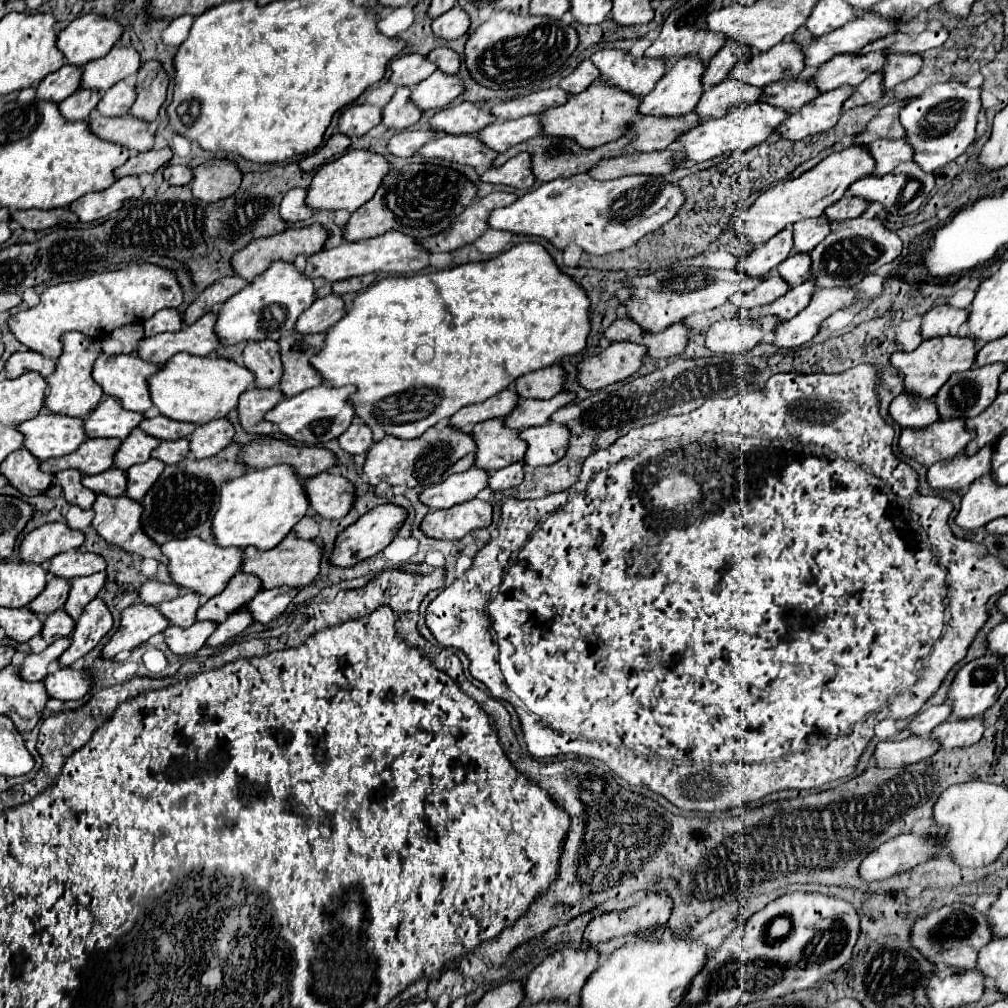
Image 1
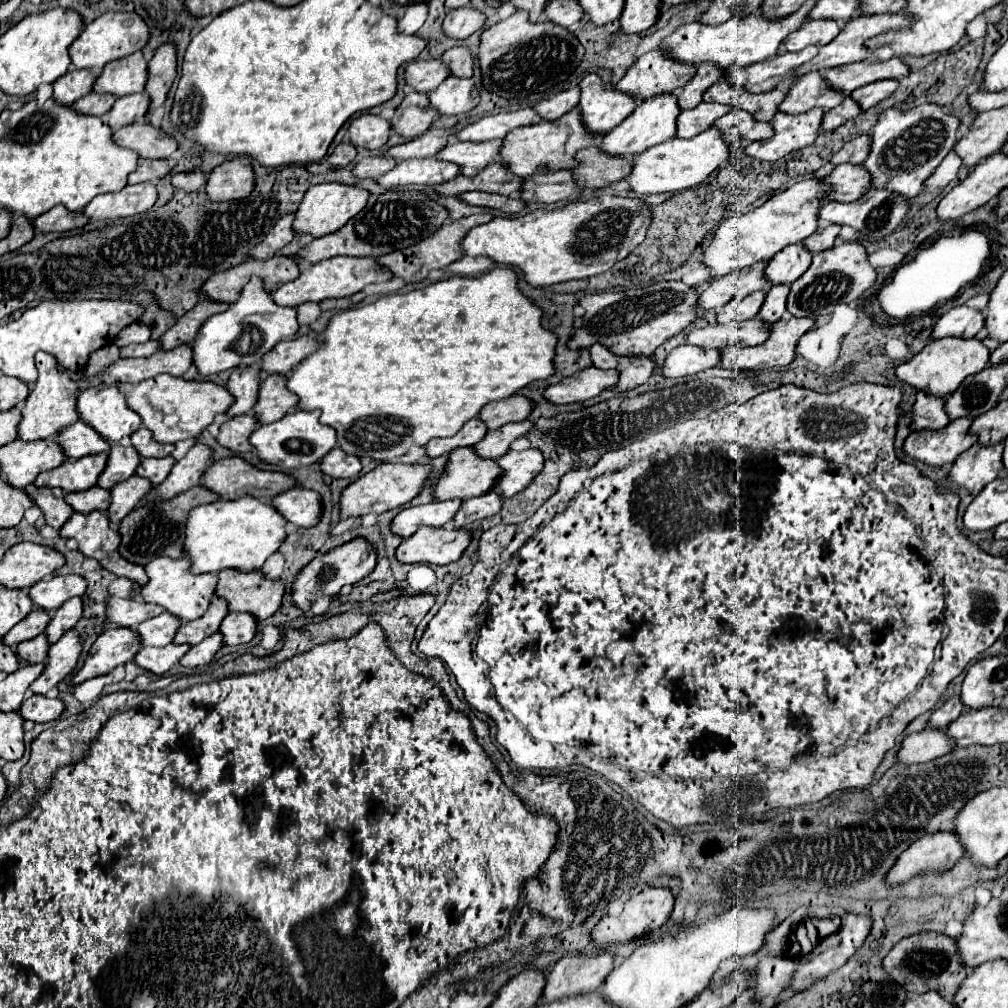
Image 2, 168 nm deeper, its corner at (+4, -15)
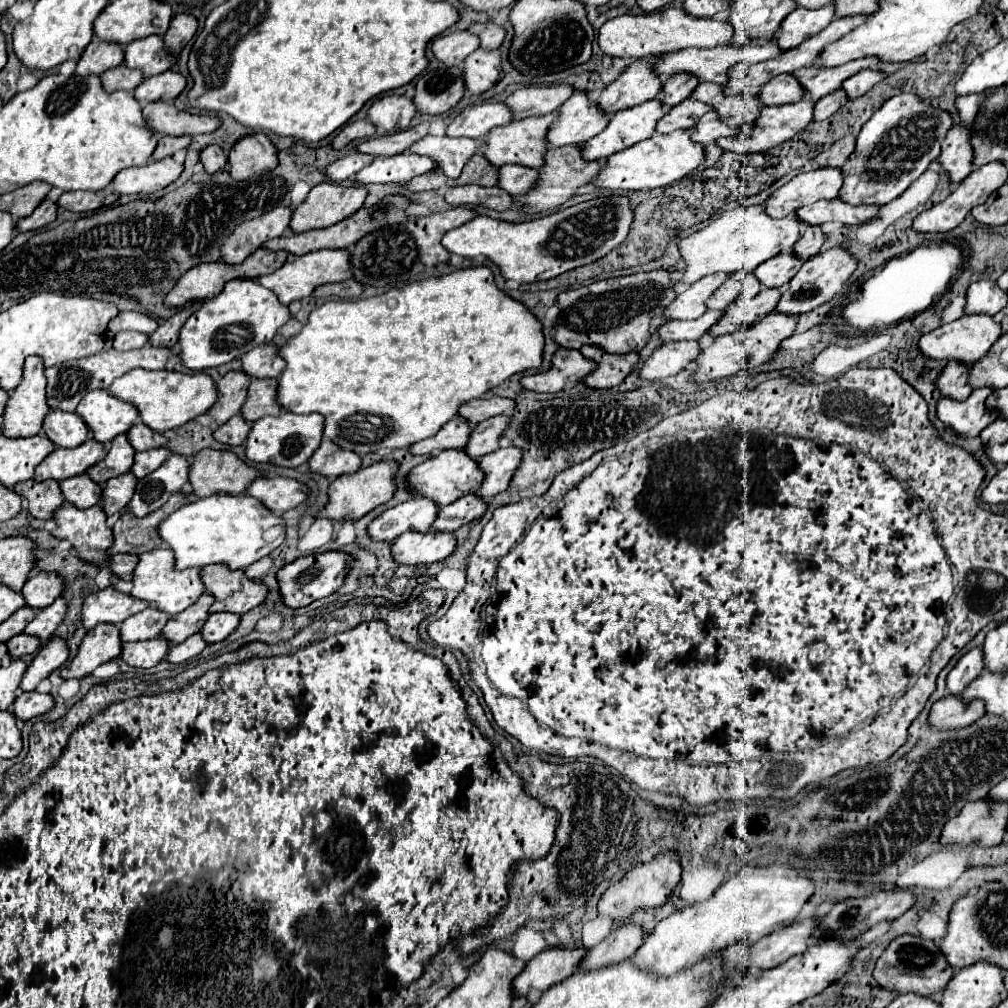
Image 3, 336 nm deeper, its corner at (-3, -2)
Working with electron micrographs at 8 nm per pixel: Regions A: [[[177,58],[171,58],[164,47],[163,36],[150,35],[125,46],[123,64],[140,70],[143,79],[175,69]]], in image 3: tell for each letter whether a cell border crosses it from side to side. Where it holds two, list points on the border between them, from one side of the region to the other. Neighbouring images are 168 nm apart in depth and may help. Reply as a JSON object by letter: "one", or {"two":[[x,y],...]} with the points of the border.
{"A":"one"}

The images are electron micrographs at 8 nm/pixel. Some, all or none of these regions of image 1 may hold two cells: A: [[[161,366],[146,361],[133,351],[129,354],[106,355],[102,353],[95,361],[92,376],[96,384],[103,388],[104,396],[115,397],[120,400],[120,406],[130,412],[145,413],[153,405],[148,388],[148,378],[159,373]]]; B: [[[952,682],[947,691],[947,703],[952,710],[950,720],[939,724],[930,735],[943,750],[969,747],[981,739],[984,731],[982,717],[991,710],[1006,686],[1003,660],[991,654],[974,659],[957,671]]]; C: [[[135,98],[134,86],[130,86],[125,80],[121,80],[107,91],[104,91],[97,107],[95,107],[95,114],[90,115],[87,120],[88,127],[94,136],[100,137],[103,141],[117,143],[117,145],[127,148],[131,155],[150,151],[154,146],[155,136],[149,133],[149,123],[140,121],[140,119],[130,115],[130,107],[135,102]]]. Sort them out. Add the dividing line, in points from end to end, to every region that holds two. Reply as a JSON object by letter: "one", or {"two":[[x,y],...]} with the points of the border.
{"A":"one","B":{"two":[[982,716],[966,718],[950,720]]},"C":{"two":[[95,113],[97,112],[104,116],[123,116],[129,114]]}}

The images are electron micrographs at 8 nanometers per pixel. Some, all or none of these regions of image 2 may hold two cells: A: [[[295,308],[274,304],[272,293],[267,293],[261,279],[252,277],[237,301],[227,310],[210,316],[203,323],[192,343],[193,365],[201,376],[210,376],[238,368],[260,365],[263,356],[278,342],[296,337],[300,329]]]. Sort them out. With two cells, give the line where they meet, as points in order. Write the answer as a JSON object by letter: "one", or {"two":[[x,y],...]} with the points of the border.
{"A":"one"}

